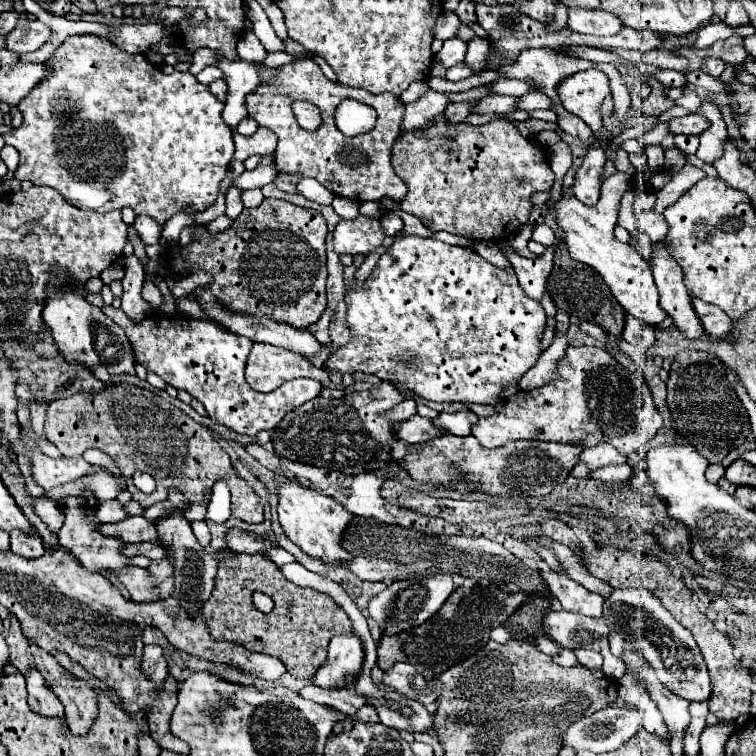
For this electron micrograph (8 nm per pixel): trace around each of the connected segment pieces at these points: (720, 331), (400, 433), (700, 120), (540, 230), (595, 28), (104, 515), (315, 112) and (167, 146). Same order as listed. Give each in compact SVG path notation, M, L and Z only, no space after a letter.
M693 297L693 307L697 317L701 319L703 327L713 335L713 337L725 337L731 331L731 319L717 307L717 305L709 305L703 299Z
M413 415L411 419L407 419L397 427L397 437L405 439L407 443L425 443L435 437L441 437L443 433L445 429L437 429L429 417L421 415Z
M695 113L685 117L673 117L669 125L671 125L671 133L689 133L689 135L701 135L705 129L711 127L709 119Z
M539 225L535 231L533 231L533 239L543 243L545 247L549 247L551 243L555 243L555 235L553 235L553 229L549 225Z
M571 7L569 9L569 23L577 33L589 35L615 35L623 27L613 13L607 9L585 9L585 7Z
M117 499L105 501L105 505L99 505L97 511L95 511L95 519L101 521L101 523L117 523L117 521L121 521L125 517L129 517L127 509Z
M293 101L293 113L305 129L315 129L319 123L319 109L307 101Z
M73 35L67 37L65 43L49 57L49 63L53 65L53 73L51 77L47 77L45 81L41 81L41 85L37 85L37 89L33 89L33 93L29 93L29 97L21 99L21 103L17 105L23 113L23 125L19 129L13 129L11 133L3 135L7 145L13 145L19 151L19 167L15 177L19 181L29 179L33 185L47 185L57 189L71 205L81 207L81 209L93 209L99 213L105 213L109 209L121 209L121 207L133 207L133 211L137 215L151 215L153 219L157 219L159 223L165 223L167 219L171 219L175 213L179 213L183 207L193 207L195 211L203 211L209 205L215 203L217 193L219 193L219 183L225 177L227 171L227 163L233 159L233 139L231 139L231 129L223 123L221 119L221 111L225 107L225 103L215 97L209 87L197 83L197 79L191 73L163 73L161 67L153 65L147 61L145 55L137 53L137 55L129 55L119 51L115 45L111 45L109 41L95 37L95 35Z

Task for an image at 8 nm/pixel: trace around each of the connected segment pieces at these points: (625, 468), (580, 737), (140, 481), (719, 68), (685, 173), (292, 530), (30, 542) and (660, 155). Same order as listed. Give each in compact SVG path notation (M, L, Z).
M613 465L613 467L601 467L597 471L591 471L593 479L601 479L607 483L617 483L617 481L629 481L629 477L633 475L631 465Z
M607 705L605 709L573 723L563 733L563 745L571 745L575 751L613 751L641 729L641 719L643 713L639 709Z
M137 471L132 478L134 485L144 493L152 493L156 488L154 478L147 473Z
M707 57L705 63L701 65L701 69L703 69L705 73L709 73L711 77L719 79L721 73L725 71L725 61L721 61L721 59L717 59L717 57Z
M685 165L659 193L657 193L657 203L655 203L655 211L663 213L669 205L673 205L685 191L689 191L697 181L705 179L707 173L703 169Z
M289 479L289 483L285 481L277 485L277 497L279 497L277 513L279 513L279 523L285 535L303 551L321 559L323 563L341 565L341 561L349 559L349 555L345 553L345 549L339 547L339 539L341 539L341 533L345 531L345 525L351 521L353 515L333 497L323 495L311 487L303 487L301 483L291 483L291 481L293 479Z
M17 529L10 533L10 550L17 555L25 555L27 559L41 557L45 552L42 539L36 532L26 535Z
M648 146L644 150L648 167L653 174L660 173L664 165L664 149L661 146Z

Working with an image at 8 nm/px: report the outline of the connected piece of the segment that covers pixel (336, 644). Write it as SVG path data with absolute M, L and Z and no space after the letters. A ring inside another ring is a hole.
M333 635L329 661L315 673L317 687L337 687L345 675L355 675L363 665L363 641L359 635Z

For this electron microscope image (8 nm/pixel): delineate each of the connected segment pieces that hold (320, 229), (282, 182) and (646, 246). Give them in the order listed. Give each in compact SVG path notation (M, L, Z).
M263 199L259 207L243 209L233 225L221 233L209 233L205 225L193 225L193 237L189 245L173 245L163 253L163 263L173 277L189 277L195 271L211 275L211 283L203 285L215 299L231 313L271 317L277 323L291 325L295 329L309 329L317 323L325 311L325 235L327 223L315 209L297 207L283 199Z
M279 175L279 177L275 177L275 183L277 183L277 187L281 189L281 191L285 191L285 193L297 193L295 191L295 185L297 185L297 181L299 181L301 177L297 177L297 175Z
M635 231L633 235L635 235L635 239L637 239L637 251L639 251L639 255L641 255L645 261L649 261L649 259L651 259L651 239L647 237L645 231Z

